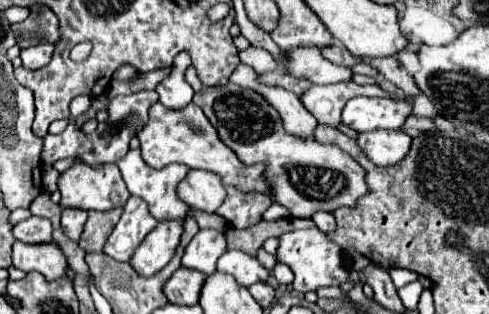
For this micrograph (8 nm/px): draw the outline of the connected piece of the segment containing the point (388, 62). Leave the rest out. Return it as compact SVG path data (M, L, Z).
M383 57L383 59L363 59L365 63L373 65L387 81L391 81L397 89L405 91L407 99L415 99L421 89L417 87L415 79L405 71L405 67L395 57Z

